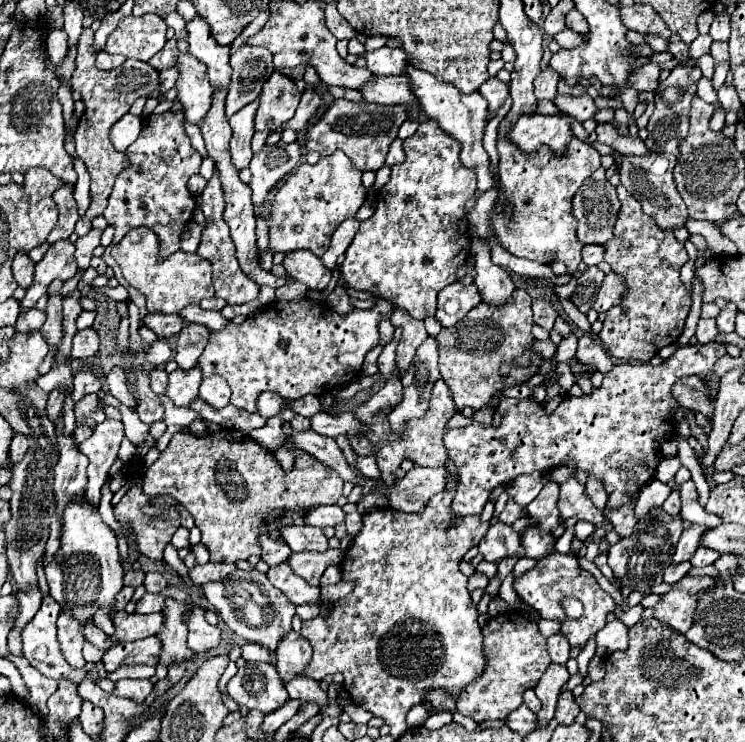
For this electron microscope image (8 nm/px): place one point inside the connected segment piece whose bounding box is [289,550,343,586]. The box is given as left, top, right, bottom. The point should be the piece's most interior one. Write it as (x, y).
(309, 565)

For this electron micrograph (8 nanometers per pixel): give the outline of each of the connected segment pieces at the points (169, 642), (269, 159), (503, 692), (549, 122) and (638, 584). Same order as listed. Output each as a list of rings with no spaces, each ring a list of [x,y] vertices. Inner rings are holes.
[[[165,598],[165,606],[161,610],[165,622],[163,628],[157,632],[157,638],[161,640],[161,664],[169,666],[173,662],[187,662],[193,652],[187,646],[187,624],[183,620],[183,614],[187,610],[187,604],[181,604],[173,598]]]
[[[297,142],[293,144],[275,144],[269,146],[265,144],[261,152],[253,154],[251,160],[251,182],[249,188],[253,190],[253,204],[263,206],[265,196],[269,190],[285,176],[289,174],[299,162],[301,162],[301,146]]]
[[[503,612],[491,618],[483,628],[483,654],[485,654],[485,670],[469,682],[459,698],[457,712],[481,720],[505,720],[517,706],[523,704],[523,692],[535,688],[547,666],[551,664],[547,652],[547,640],[539,634],[535,622],[525,620],[519,612]]]
[[[523,114],[509,130],[509,140],[525,154],[537,154],[541,146],[547,146],[553,154],[563,156],[571,138],[571,118],[565,114]]]
[[[657,508],[655,512],[639,518],[635,532],[629,538],[621,538],[609,548],[609,566],[623,586],[631,586],[641,594],[649,594],[651,586],[663,582],[663,570],[673,560],[673,550],[683,532],[683,520]]]

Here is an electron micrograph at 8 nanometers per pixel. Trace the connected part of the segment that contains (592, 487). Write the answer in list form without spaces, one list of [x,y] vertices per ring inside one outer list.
[[[593,476],[587,478],[587,494],[591,496],[593,504],[595,504],[599,510],[603,510],[603,508],[607,506],[609,492],[605,490],[605,486],[603,486],[603,482],[601,482],[599,478],[593,478]]]

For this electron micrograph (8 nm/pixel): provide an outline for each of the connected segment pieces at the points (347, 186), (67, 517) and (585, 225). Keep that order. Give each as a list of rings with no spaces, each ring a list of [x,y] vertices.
[[[337,150],[335,154],[321,158],[317,164],[299,164],[299,168],[287,178],[287,182],[279,188],[271,202],[271,216],[269,216],[269,250],[271,252],[293,252],[293,250],[311,250],[315,256],[323,256],[331,244],[331,236],[337,226],[345,220],[355,216],[355,212],[365,202],[367,188],[361,184],[361,170],[353,166],[353,162]]]
[[[73,498],[63,512],[63,536],[61,546],[53,554],[53,560],[45,566],[49,594],[69,610],[81,624],[93,618],[97,608],[113,606],[117,592],[123,588],[123,566],[117,550],[115,532],[101,520],[85,498]]]
[[[605,168],[589,176],[573,198],[573,214],[579,220],[577,238],[581,244],[605,244],[613,236],[619,198],[615,186],[605,178]]]

